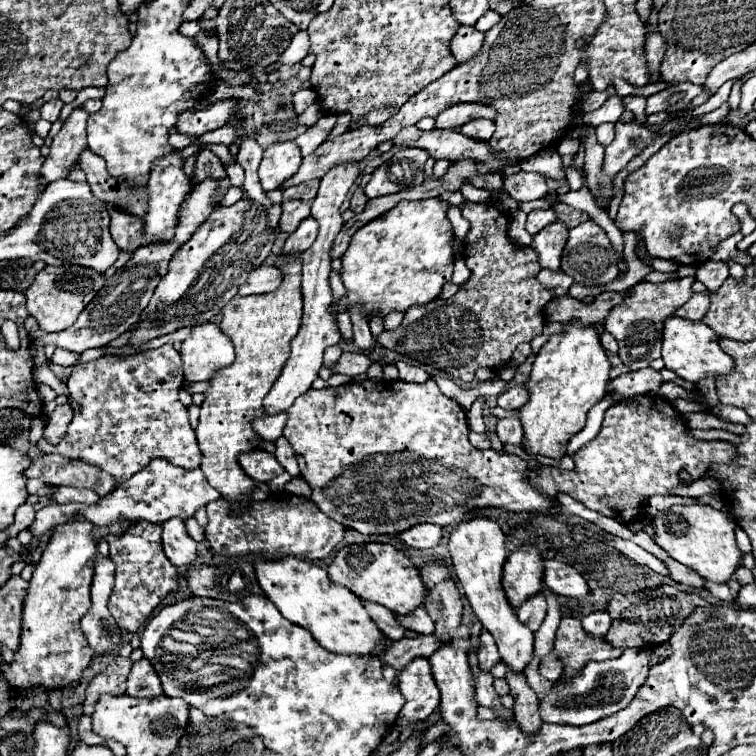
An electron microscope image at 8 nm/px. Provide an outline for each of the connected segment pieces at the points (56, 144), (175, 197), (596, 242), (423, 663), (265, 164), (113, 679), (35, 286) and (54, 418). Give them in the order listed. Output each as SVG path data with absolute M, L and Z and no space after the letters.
M82 106L74 108L72 114L64 120L62 130L52 138L50 156L42 166L44 184L50 184L58 178L66 178L70 166L78 160L78 154L88 148L86 138L86 110Z
M174 152L168 154L168 158L160 158L156 166L152 166L150 180L146 184L148 192L148 210L144 214L144 234L142 234L142 244L154 244L154 242L170 242L176 232L178 224L178 210L184 200L184 196L190 192L190 176L182 172L182 162L184 158Z
M586 220L570 230L570 236L562 254L562 270L570 278L574 278L574 282L584 286L604 286L618 278L618 262L620 262L620 256L614 254L610 238L594 220Z
M424 658L412 660L410 666L398 674L398 688L406 698L406 704L402 706L396 720L398 732L406 730L412 722L426 720L440 706L438 686L432 678L430 662Z
M294 142L272 144L268 150L264 150L264 158L258 168L262 188L266 192L278 190L286 180L290 180L296 174L300 162L300 148Z
M114 656L88 684L86 688L86 700L84 700L84 714L92 716L94 704L100 698L100 694L112 694L112 696L122 696L126 692L126 678L132 668L130 658L124 656Z
M46 266L40 270L32 282L32 286L26 290L26 308L36 318L38 326L44 332L60 332L72 326L84 306L98 294L98 290L104 286L104 276L98 274L92 268L84 266Z
M70 404L56 406L56 410L48 416L48 424L44 426L44 440L48 440L50 444L60 442L68 422L72 420L72 414L74 414L74 410L72 410Z

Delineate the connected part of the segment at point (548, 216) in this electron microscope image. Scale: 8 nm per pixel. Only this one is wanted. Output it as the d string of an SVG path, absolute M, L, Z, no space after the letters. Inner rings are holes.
M550 208L550 210L534 210L528 214L528 222L526 222L526 230L534 236L536 232L540 232L542 228L546 228L548 224L556 222L558 216L556 212Z

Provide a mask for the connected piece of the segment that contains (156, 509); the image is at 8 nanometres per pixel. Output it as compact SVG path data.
M154 458L144 470L136 472L130 480L116 486L116 490L104 498L98 500L98 504L86 506L86 504L48 504L42 510L36 512L34 522L28 526L28 532L32 536L42 536L46 530L52 530L58 524L64 524L66 518L72 518L74 514L82 514L86 520L90 520L96 526L110 526L110 524L124 524L124 522L138 522L148 520L152 524L164 524L170 518L188 520L194 516L194 512L202 506L206 506L212 500L218 500L220 492L212 488L202 470L184 470L178 466L172 466L164 458Z

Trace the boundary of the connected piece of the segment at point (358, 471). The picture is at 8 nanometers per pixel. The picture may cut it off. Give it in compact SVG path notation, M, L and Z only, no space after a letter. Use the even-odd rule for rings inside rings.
M428 378L424 384L414 384L414 382L402 382L402 380L364 380L364 382L350 382L338 388L322 388L322 390L314 390L310 388L308 392L304 392L300 398L296 398L296 402L290 406L288 412L288 422L284 426L284 436L288 438L288 442L292 444L294 452L296 452L296 460L300 464L300 474L302 478L310 484L312 488L312 496L310 500L330 518L334 518L336 522L354 528L362 534L400 534L420 522L430 522L430 524L438 524L438 526L448 526L448 524L458 524L464 514L478 510L478 508L502 508L502 510L510 510L510 512L530 512L530 514L548 514L556 502L558 494L568 494L574 500L582 502L586 508L600 512L604 516L610 516L622 524L630 524L634 520L640 520L644 516L644 504L650 496L654 494L670 494L674 488L686 486L678 472L687 470L690 474L692 482L700 478L712 466L718 464L728 464L728 462L736 462L736 446L732 442L726 440L698 440L694 436L690 436L690 430L684 422L684 418L670 406L668 400L660 398L658 394L640 394L636 398L624 400L624 402L616 402L612 404L606 414L604 414L604 422L600 432L596 434L596 438L592 442L588 442L586 446L582 446L572 458L576 462L574 470L562 470L556 466L540 466L538 470L532 470L528 466L526 460L522 460L520 456L508 454L508 452L496 452L496 450L478 450L468 442L468 420L466 420L466 412L464 408L454 400L448 398L440 392L438 384L434 378Z

